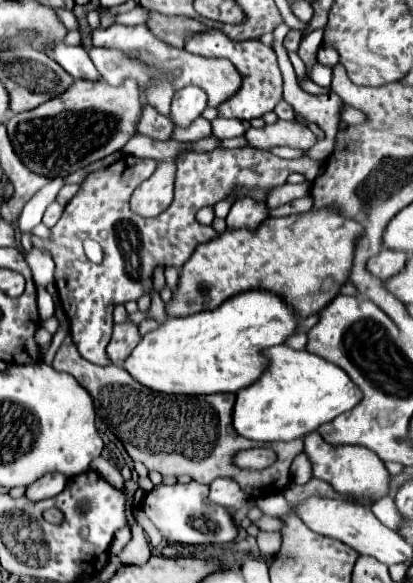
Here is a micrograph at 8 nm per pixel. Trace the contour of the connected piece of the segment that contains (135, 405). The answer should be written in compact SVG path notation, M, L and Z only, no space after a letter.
M56 309L58 323L66 329L66 341L58 347L53 359L53 368L70 373L94 399L96 415L110 427L110 431L124 443L128 455L134 461L144 463L150 471L160 471L164 477L190 475L198 483L210 485L218 477L234 479L250 497L254 499L280 493L290 483L290 465L302 453L302 439L298 441L280 441L264 447L272 447L278 455L276 463L264 471L242 471L232 465L232 455L246 447L260 447L262 443L248 441L238 435L236 449L236 429L232 427L232 409L236 395L234 393L216 393L216 395L166 395L156 393L140 385L122 365L94 365L80 357L68 329L64 311Z

